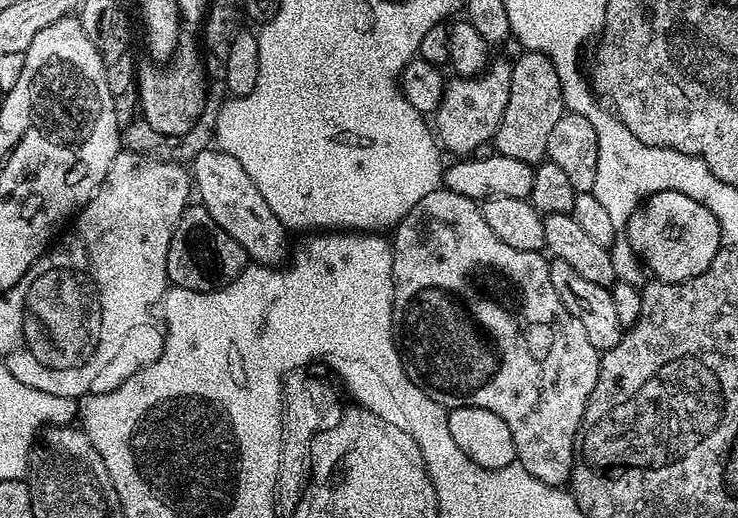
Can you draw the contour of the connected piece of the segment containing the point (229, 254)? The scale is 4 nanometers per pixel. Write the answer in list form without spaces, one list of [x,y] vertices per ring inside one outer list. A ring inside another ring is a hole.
[[[204,207],[185,208],[170,238],[170,250],[166,258],[168,279],[175,287],[195,292],[216,292],[234,282],[248,263],[248,255],[242,246],[238,246],[238,242],[234,242],[234,238],[230,238],[230,234],[226,234],[226,230],[222,230],[214,218],[210,218]]]

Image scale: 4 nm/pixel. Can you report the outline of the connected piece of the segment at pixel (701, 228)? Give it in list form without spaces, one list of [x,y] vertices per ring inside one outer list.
[[[674,190],[653,192],[633,212],[626,235],[629,246],[640,255],[641,262],[652,271],[651,275],[671,284],[702,274],[722,247],[718,218],[714,218],[702,202],[694,202],[694,198],[686,198],[686,194]]]

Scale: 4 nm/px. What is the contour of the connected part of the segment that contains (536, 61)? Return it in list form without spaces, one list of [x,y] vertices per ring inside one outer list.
[[[521,51],[517,60],[511,61],[510,102],[502,122],[494,137],[495,151],[506,158],[516,158],[518,162],[537,165],[547,157],[547,143],[553,127],[564,116],[566,109],[562,98],[562,82],[558,82],[558,73],[546,54]]]

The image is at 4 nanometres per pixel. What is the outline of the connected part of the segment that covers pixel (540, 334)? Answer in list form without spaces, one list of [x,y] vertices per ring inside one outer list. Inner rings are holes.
[[[446,187],[433,189],[414,210],[406,214],[394,229],[391,237],[392,277],[394,278],[394,302],[392,303],[392,334],[396,338],[396,349],[404,367],[404,373],[428,395],[430,400],[445,410],[462,406],[478,406],[478,410],[490,410],[490,414],[498,414],[502,422],[514,437],[516,460],[521,466],[534,474],[538,482],[546,482],[555,488],[567,485],[572,478],[572,459],[576,435],[582,422],[582,414],[586,410],[586,402],[590,402],[590,394],[594,394],[594,382],[598,382],[601,353],[590,343],[586,330],[566,306],[562,306],[562,298],[558,298],[554,285],[550,283],[549,261],[544,252],[530,250],[514,250],[514,246],[506,246],[502,238],[497,238],[486,226],[486,218],[482,214],[477,201],[466,198],[462,194],[454,194]]]

